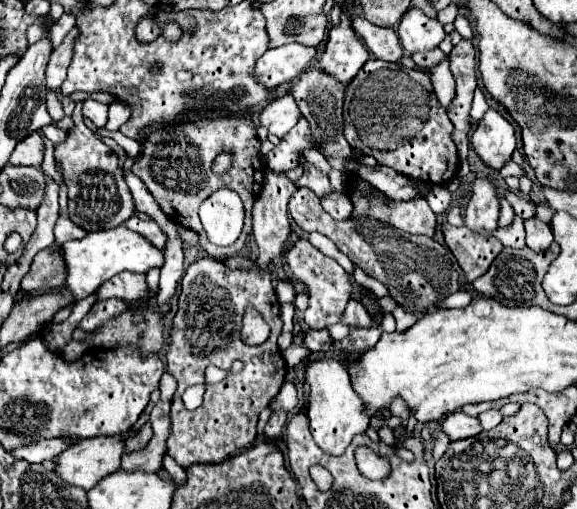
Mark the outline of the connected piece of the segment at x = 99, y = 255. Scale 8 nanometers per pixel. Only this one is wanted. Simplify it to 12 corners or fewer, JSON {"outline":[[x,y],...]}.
{"outline":[[123,225],[65,241],[75,299],[121,271],[147,273],[163,251]]}

